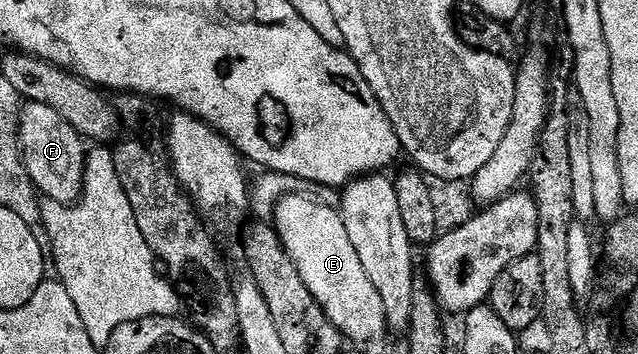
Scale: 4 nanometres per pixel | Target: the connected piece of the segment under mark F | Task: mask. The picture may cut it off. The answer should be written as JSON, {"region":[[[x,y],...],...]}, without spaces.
{"region":[[[31,101],[21,106],[17,140],[21,143],[21,158],[25,161],[33,188],[38,194],[60,205],[76,204],[84,191],[87,145],[75,127],[71,127],[63,115],[51,111],[51,107]]]}

